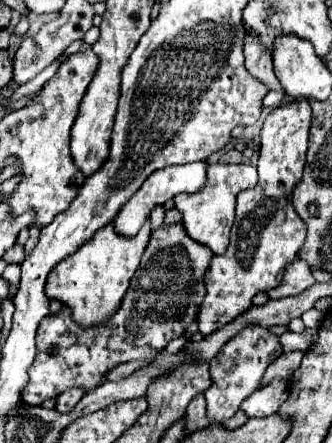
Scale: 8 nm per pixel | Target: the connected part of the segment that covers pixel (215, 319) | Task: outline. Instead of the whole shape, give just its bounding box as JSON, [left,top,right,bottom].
[197,99,311,337]

